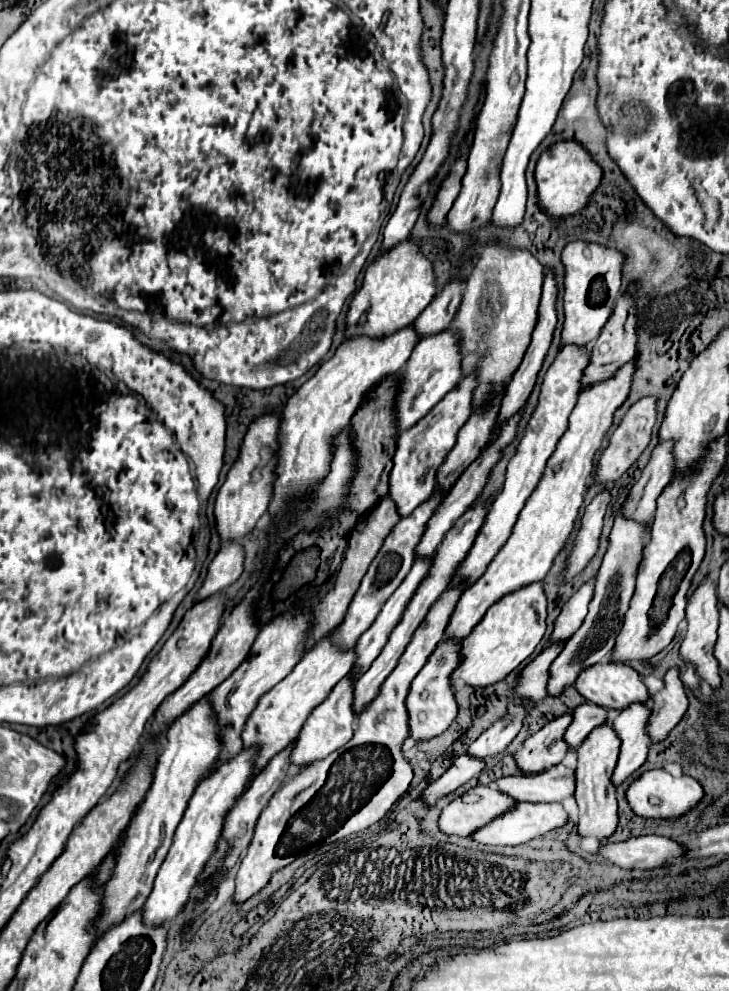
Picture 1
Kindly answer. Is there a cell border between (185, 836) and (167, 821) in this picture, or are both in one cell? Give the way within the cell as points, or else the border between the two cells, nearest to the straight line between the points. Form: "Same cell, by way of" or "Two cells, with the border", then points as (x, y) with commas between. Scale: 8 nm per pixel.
Two cells, with the border (144, 904), (151, 894), (158, 870), (168, 855), (175, 831), (178, 824), (182, 821), (191, 795), (194, 795), (195, 787), (197, 787), (201, 779)

